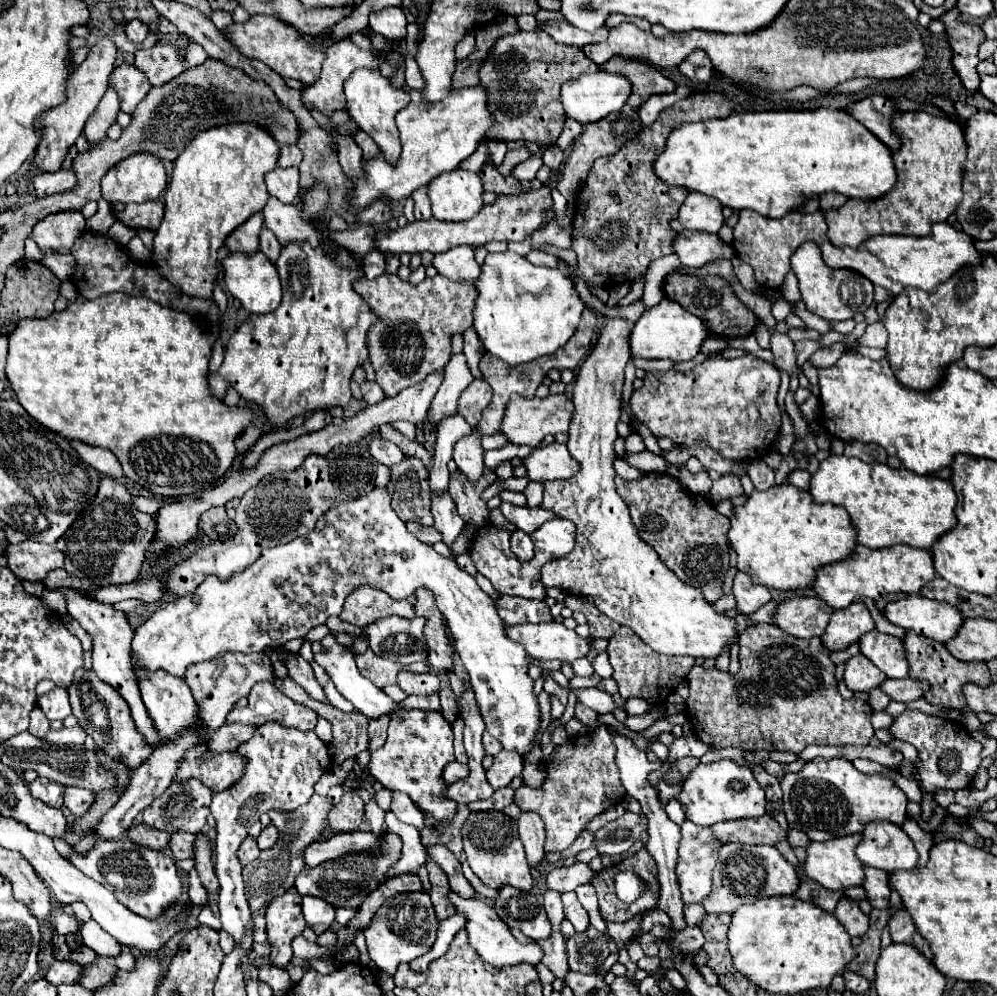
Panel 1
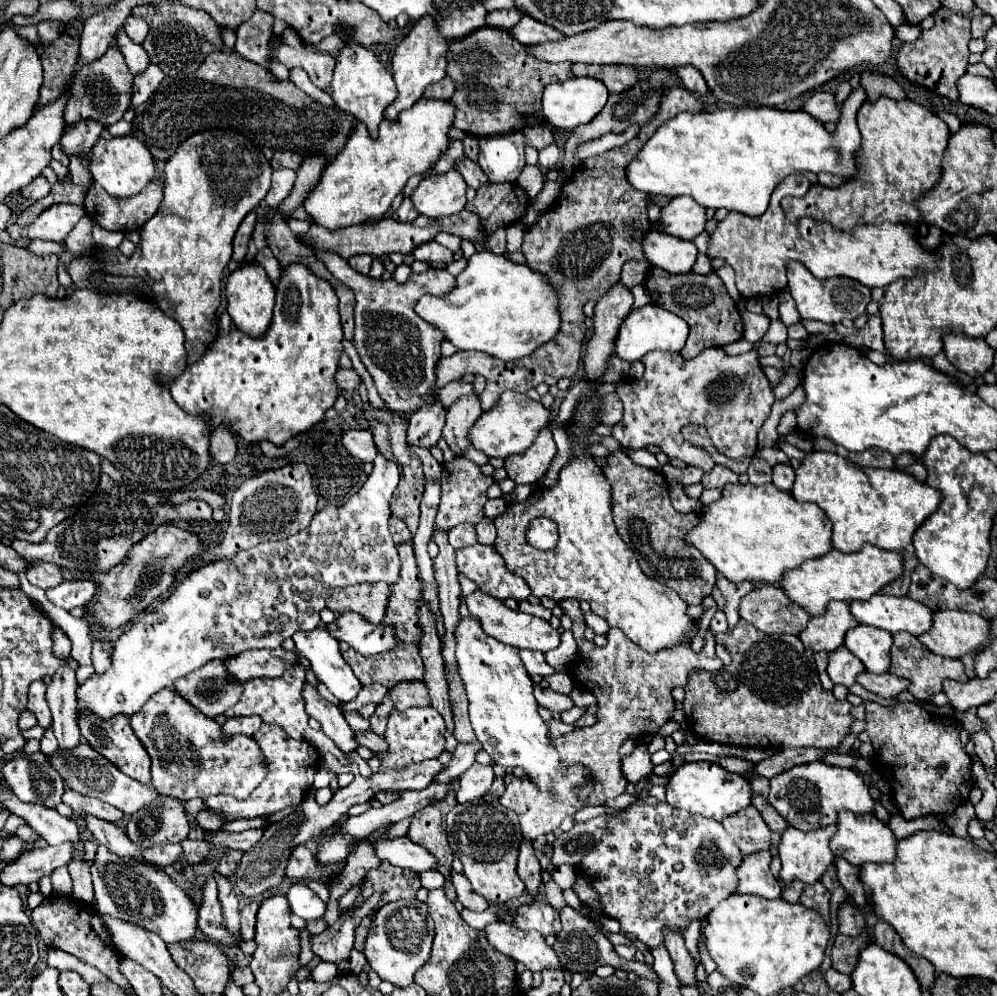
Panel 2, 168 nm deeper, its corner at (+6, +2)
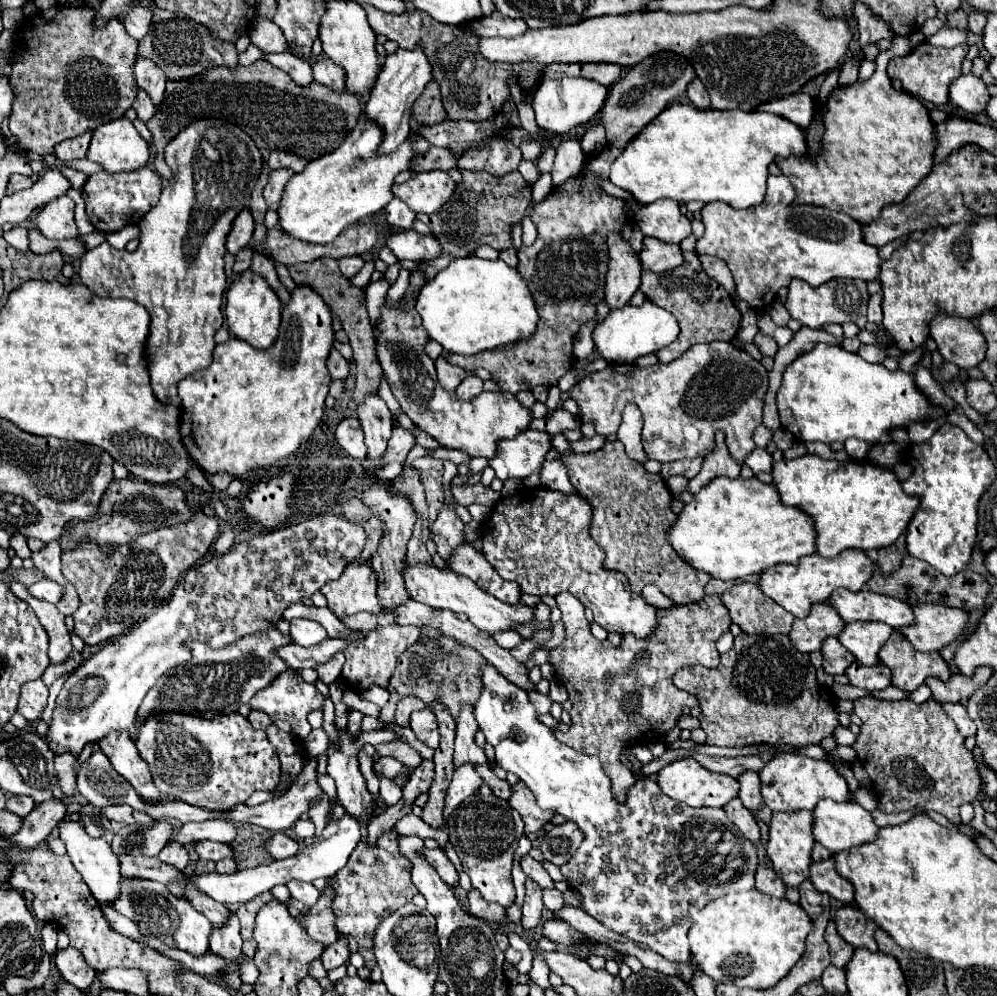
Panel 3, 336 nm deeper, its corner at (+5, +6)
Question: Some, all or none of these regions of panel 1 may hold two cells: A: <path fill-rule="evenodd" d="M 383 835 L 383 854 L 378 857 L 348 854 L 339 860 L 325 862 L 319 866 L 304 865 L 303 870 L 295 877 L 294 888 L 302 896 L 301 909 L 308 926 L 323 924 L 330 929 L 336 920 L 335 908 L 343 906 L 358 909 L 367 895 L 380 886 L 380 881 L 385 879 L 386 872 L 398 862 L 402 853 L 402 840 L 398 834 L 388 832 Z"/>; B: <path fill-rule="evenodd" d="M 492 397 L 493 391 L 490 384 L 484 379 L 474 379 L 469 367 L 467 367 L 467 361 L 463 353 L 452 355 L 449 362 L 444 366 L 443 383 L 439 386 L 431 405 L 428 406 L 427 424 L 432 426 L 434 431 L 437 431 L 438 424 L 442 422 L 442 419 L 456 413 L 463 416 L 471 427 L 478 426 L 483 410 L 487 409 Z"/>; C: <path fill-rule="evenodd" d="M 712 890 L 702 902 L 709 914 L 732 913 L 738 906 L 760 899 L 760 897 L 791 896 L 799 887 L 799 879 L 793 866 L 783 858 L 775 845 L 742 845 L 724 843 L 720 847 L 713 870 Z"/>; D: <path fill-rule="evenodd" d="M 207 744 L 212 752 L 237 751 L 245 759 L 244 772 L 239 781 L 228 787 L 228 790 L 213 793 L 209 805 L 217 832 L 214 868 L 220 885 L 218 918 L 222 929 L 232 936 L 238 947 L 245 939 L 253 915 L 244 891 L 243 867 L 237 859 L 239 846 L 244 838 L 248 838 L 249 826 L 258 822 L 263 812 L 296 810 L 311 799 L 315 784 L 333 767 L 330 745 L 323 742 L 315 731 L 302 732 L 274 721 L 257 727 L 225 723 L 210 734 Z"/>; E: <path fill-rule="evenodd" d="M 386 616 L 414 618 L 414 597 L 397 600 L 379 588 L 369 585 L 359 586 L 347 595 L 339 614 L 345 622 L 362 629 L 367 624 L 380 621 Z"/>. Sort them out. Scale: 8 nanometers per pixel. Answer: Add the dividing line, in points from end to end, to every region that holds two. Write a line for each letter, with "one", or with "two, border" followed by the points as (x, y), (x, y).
A: two, border (302, 897), (308, 894), (315, 895), (326, 899), (335, 907)
B: two, border (474, 379), (458, 395), (456, 412)
C: one
D: two, border (256, 727), (251, 736), (243, 741), (235, 750)
E: one

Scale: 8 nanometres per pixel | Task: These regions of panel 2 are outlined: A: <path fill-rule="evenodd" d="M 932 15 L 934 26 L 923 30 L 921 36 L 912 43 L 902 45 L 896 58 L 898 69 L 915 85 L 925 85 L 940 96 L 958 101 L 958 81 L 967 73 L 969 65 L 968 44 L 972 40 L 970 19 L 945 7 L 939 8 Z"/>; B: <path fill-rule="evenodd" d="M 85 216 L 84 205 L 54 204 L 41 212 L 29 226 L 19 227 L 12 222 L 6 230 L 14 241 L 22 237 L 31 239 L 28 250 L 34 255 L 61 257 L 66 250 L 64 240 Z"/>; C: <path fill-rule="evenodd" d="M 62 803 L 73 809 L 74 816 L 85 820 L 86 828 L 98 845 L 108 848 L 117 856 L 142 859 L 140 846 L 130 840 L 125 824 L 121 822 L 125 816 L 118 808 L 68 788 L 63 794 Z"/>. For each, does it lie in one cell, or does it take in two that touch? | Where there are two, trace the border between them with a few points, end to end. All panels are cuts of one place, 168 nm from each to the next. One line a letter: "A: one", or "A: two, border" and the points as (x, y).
A: one
B: two, border (31, 241), (39, 238), (63, 242)
C: two, border (83, 818), (87, 815), (92, 815), (100, 819), (117, 820), (120, 822)

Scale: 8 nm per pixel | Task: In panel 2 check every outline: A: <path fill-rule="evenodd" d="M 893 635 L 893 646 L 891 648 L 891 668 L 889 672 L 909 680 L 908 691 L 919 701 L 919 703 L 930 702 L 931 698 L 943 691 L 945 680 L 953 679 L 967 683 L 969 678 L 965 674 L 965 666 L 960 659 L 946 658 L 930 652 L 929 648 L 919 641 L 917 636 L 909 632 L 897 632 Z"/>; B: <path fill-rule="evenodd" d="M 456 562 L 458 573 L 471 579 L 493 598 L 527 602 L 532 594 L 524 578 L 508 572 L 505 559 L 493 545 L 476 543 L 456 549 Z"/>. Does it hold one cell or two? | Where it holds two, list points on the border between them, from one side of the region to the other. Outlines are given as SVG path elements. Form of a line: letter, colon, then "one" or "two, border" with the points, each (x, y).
A: one
B: one

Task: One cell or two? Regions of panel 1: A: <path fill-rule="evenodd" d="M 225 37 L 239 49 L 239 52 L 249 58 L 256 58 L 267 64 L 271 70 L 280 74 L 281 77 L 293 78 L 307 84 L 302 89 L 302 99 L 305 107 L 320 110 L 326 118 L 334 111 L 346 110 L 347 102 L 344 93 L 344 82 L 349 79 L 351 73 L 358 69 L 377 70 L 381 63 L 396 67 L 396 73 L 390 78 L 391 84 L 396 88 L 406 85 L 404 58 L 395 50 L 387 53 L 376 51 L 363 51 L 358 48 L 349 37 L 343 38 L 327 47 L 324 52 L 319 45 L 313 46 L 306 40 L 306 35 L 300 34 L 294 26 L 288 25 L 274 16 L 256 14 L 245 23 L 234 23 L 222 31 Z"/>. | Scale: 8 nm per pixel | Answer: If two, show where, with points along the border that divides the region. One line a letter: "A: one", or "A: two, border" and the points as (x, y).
A: two, border (326, 52), (319, 76), (312, 84), (308, 85)

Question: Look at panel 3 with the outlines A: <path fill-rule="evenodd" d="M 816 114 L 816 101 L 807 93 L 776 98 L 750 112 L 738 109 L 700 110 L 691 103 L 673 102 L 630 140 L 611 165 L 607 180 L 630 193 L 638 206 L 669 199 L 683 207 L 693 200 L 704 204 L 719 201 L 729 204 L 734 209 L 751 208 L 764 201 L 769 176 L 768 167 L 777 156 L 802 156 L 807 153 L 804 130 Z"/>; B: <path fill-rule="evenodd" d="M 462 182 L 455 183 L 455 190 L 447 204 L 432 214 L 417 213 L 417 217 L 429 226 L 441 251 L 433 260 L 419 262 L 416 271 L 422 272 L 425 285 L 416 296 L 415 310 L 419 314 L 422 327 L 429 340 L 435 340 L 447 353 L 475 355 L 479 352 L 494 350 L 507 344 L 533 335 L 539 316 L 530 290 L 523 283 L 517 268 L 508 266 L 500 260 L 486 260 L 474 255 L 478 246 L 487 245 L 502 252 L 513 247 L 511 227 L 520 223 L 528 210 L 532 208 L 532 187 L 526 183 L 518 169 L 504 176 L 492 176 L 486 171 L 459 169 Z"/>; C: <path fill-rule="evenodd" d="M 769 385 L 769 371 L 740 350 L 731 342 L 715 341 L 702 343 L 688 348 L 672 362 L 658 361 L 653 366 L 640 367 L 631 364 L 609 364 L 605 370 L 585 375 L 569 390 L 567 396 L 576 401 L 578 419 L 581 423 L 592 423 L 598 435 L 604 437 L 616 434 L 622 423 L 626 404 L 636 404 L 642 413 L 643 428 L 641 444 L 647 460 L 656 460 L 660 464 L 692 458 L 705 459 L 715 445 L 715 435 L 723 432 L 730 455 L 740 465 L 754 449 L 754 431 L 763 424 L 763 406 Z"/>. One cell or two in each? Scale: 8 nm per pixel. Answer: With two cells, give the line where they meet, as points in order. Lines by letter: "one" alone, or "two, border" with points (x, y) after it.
A: two, border (756, 110), (781, 115), (797, 124), (803, 130)
B: two, border (473, 255), (457, 257), (425, 283)
C: one

